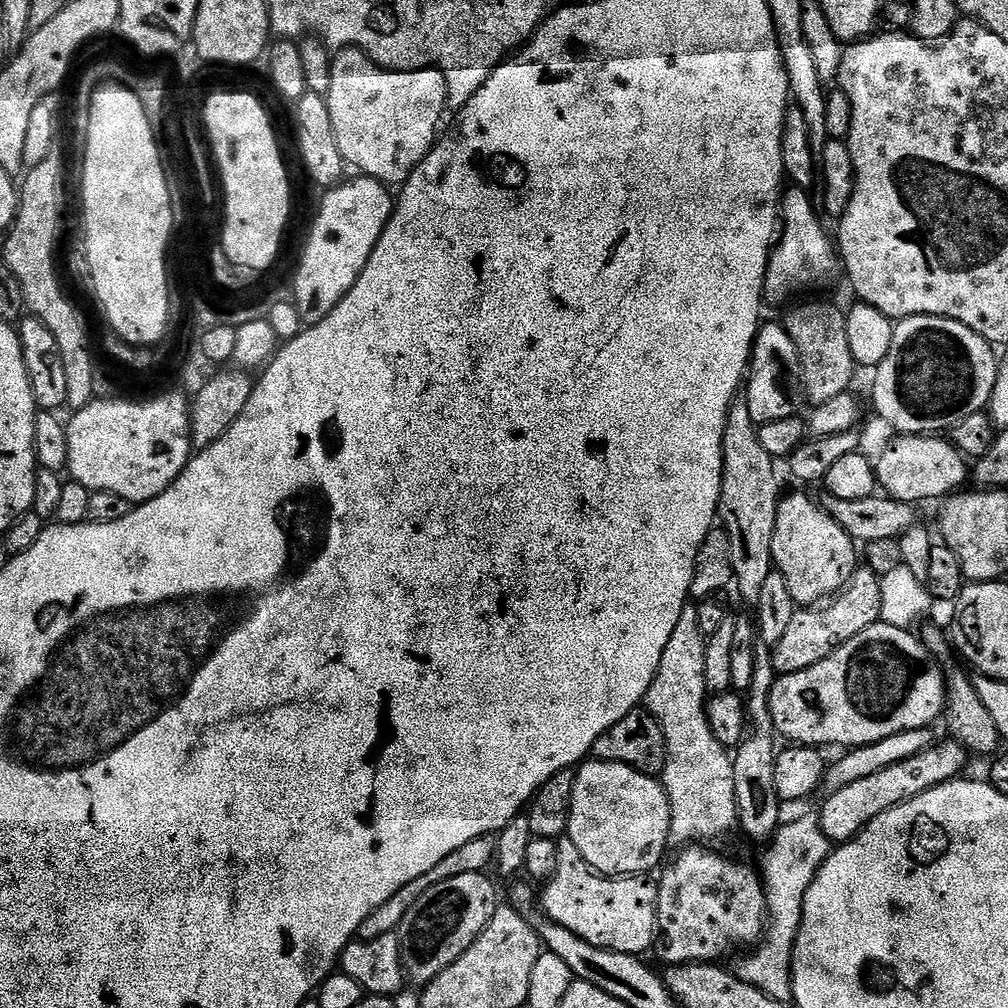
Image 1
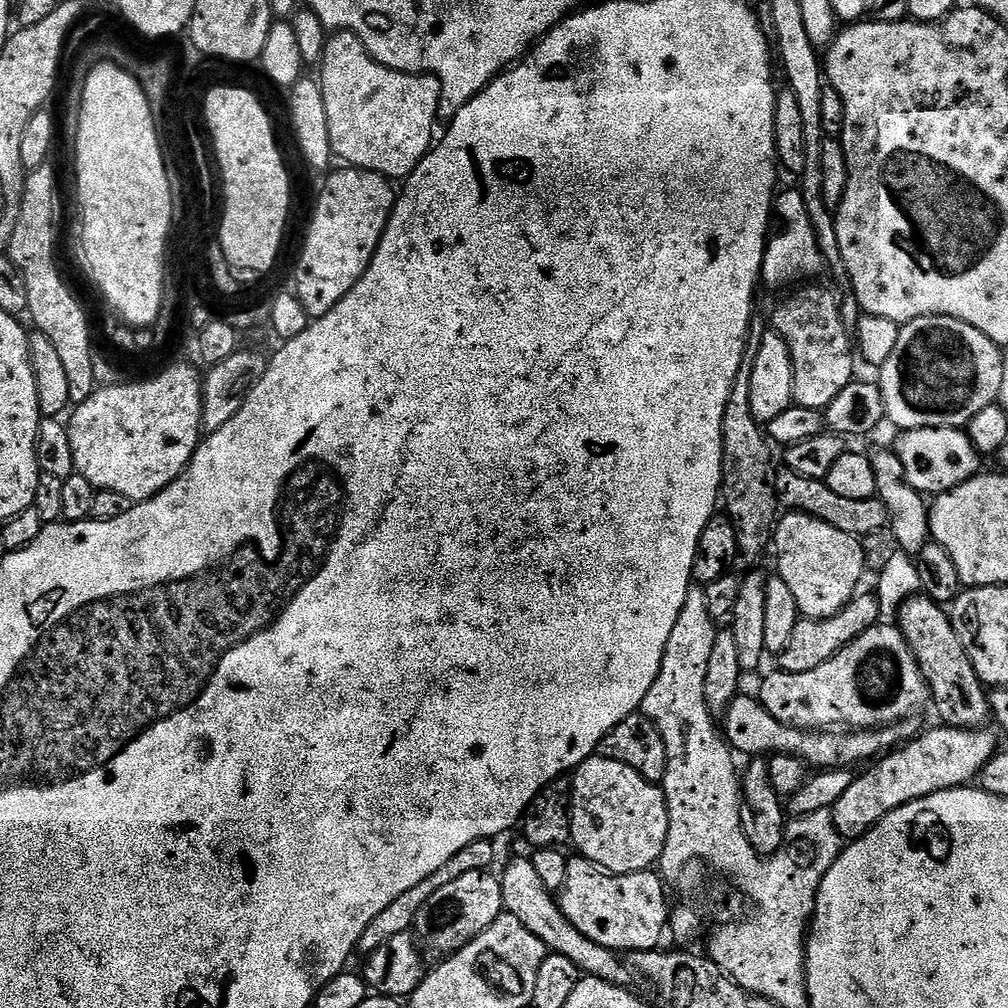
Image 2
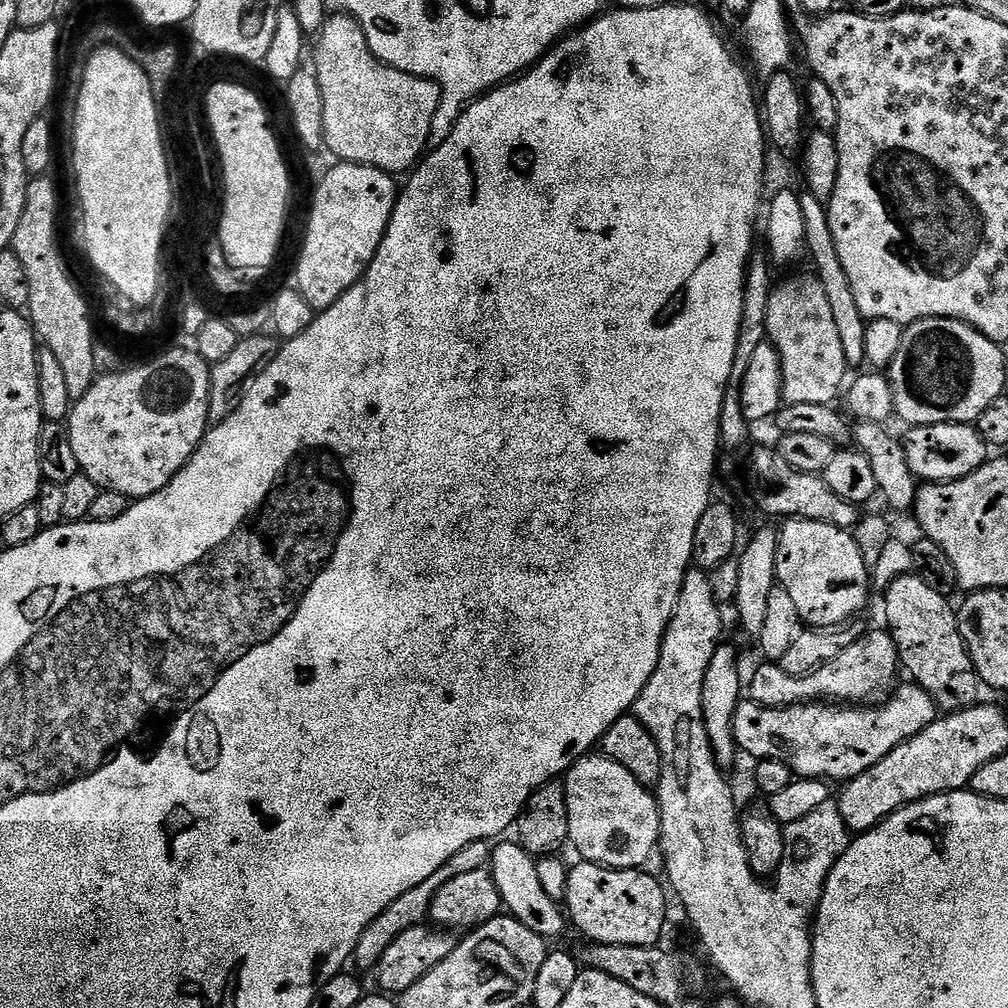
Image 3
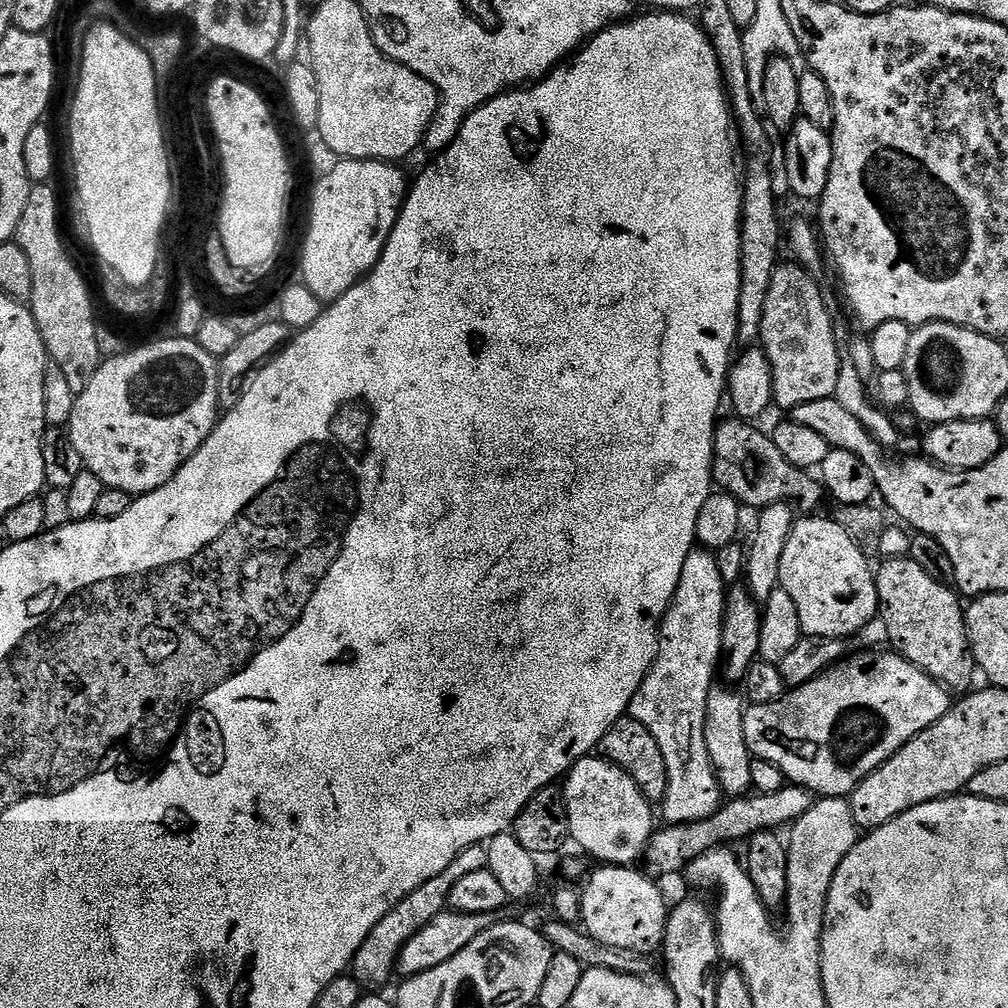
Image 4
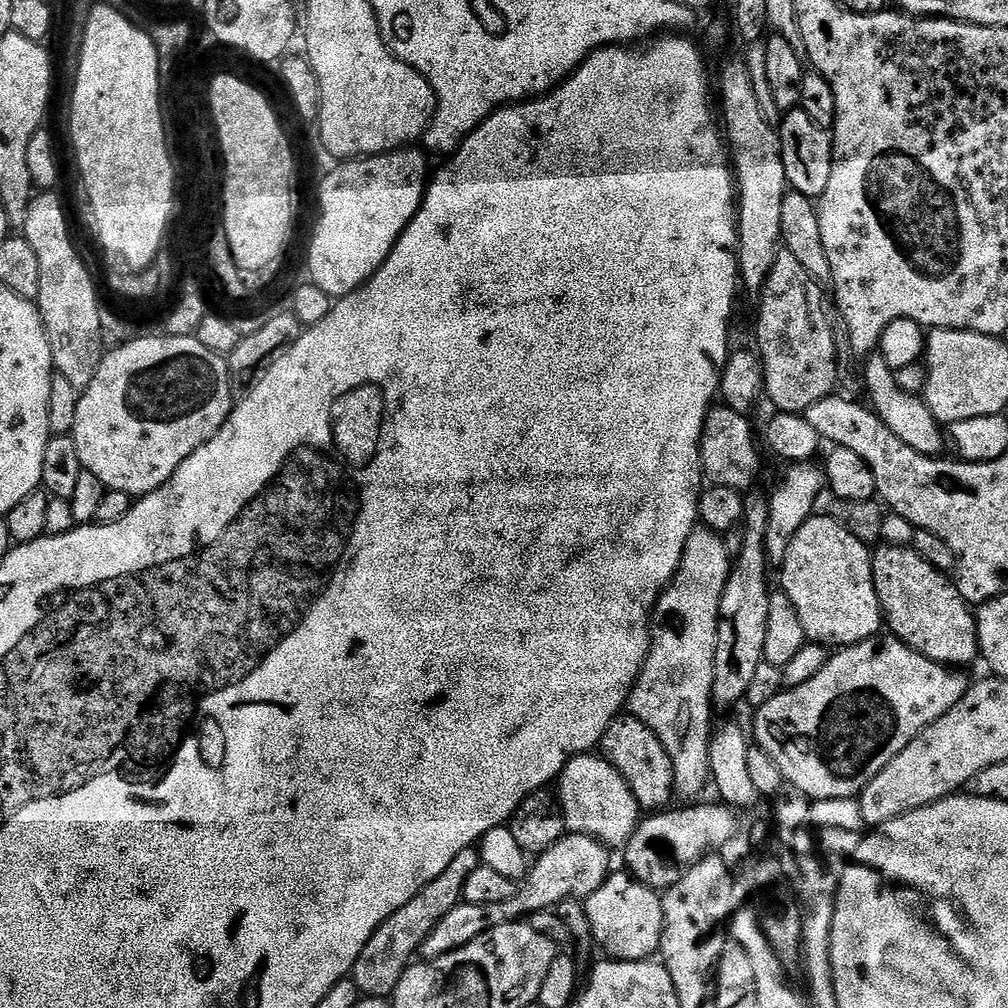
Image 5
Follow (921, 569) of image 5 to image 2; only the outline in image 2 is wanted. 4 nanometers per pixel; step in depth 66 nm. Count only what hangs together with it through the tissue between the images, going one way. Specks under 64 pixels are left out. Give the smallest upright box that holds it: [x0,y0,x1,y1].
[898,594,990,728]

